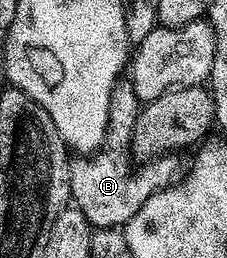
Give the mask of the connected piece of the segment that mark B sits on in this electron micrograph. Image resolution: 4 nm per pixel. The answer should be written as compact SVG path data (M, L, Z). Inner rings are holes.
M119 78L110 98L106 140L89 157L75 158L70 164L70 197L91 228L121 228L138 212L140 205L148 201L148 197L177 183L184 174L184 163L182 167L179 156L174 153L143 162L135 171L130 168L130 130L136 125L139 110L140 104L129 78Z

